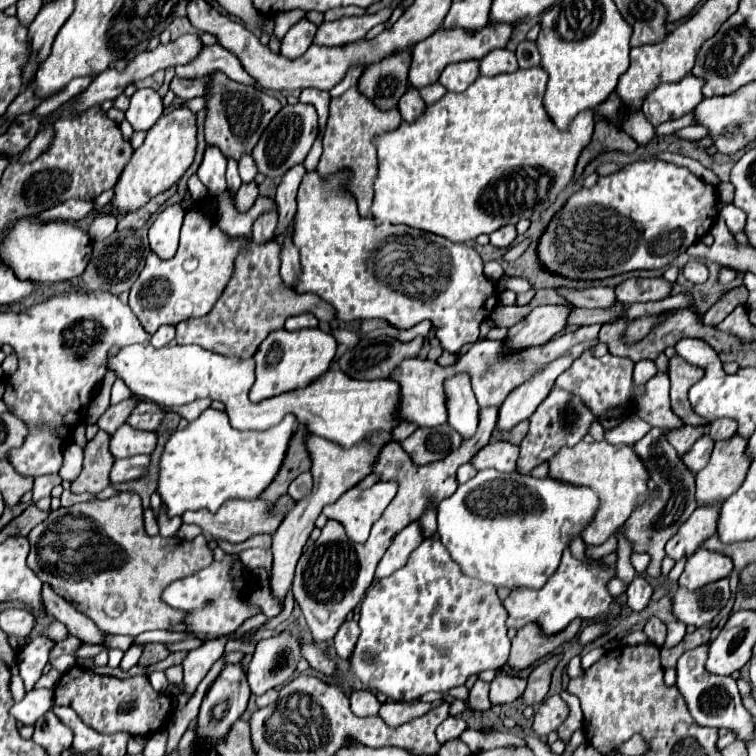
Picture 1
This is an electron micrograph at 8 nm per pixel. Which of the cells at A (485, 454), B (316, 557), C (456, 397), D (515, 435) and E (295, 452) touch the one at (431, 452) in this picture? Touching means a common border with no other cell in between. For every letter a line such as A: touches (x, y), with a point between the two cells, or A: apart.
A: apart
B: touches (430, 461)
C: touches (455, 429)
D: apart
E: apart

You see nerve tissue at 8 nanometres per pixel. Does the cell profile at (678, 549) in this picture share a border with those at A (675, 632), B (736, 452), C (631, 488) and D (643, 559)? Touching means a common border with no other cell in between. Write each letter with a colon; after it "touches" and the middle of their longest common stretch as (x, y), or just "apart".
A: apart
B: touches (710, 503)
C: apart
D: apart

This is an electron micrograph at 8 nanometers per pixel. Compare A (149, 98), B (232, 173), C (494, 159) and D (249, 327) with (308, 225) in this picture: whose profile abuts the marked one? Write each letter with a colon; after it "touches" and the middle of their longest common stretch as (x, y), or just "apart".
A: apart
B: apart
C: touches (417, 229)
D: touches (319, 297)

